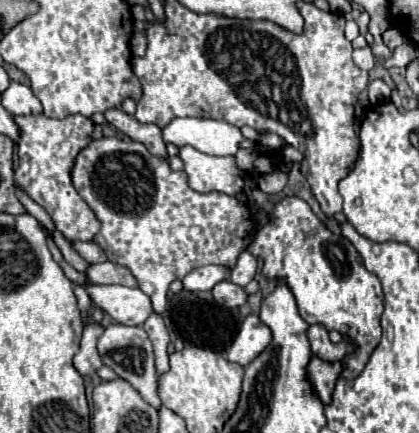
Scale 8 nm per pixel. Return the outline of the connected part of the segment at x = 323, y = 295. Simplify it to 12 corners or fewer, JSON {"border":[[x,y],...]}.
{"border":[[302,198],[274,204],[248,250],[308,324],[354,340],[382,338],[384,294],[350,240]]}

